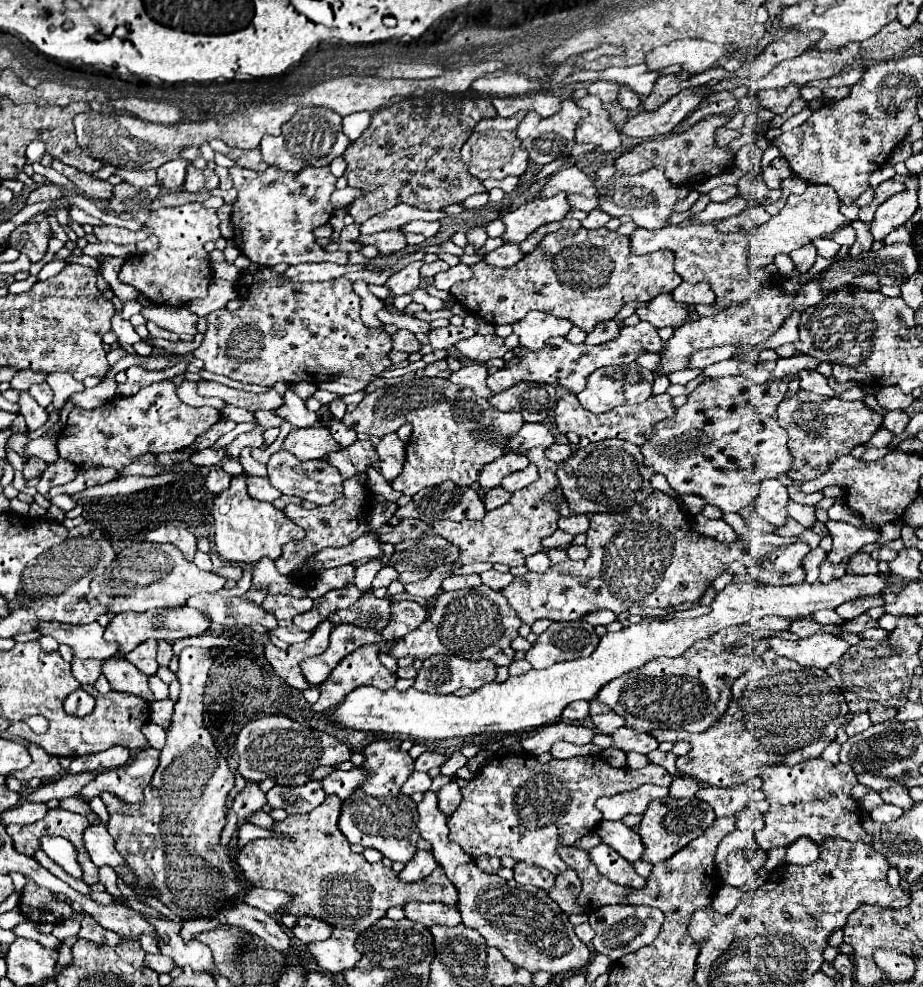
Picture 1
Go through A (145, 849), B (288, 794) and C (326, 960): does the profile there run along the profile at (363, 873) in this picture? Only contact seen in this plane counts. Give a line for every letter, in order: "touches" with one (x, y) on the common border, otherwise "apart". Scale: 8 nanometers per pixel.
A: touches (237, 869)
B: touches (311, 809)
C: touches (347, 928)

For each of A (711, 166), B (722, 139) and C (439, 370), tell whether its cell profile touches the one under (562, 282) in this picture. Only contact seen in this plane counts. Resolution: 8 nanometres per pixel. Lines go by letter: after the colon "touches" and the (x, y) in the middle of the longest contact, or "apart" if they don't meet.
A: apart
B: apart
C: apart

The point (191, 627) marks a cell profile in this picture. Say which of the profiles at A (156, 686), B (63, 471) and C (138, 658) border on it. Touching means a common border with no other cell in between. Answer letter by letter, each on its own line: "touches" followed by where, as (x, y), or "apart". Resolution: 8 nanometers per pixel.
A: apart
B: apart
C: touches (138, 644)

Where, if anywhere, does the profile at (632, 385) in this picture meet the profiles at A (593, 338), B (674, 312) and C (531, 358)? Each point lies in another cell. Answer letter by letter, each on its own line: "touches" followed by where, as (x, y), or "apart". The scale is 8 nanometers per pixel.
A: apart
B: apart
C: touches (601, 367)

